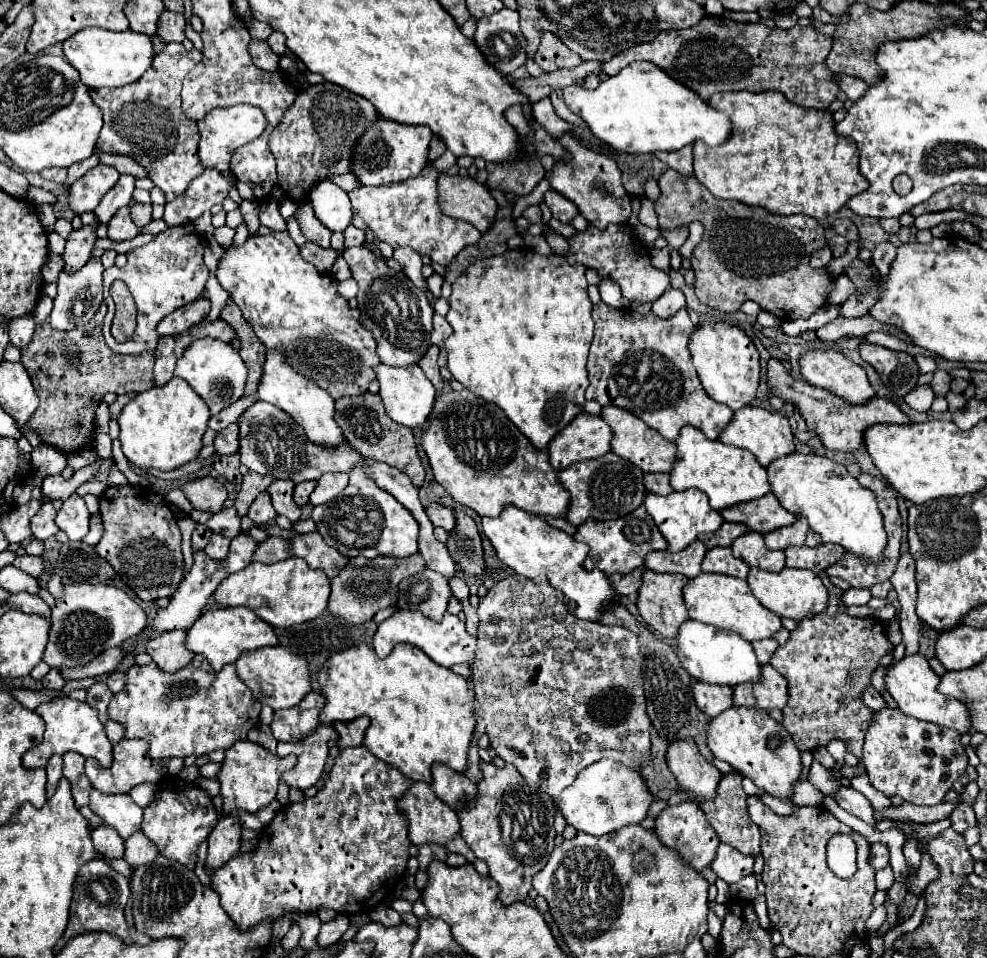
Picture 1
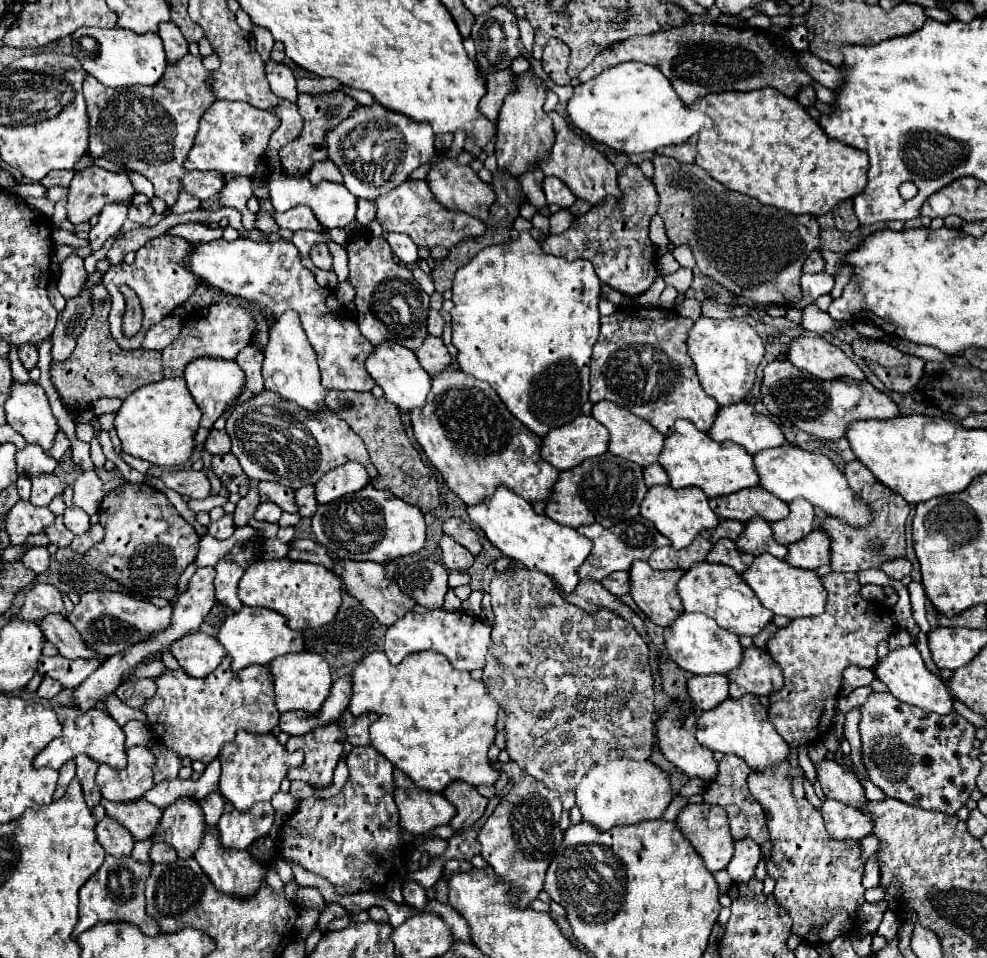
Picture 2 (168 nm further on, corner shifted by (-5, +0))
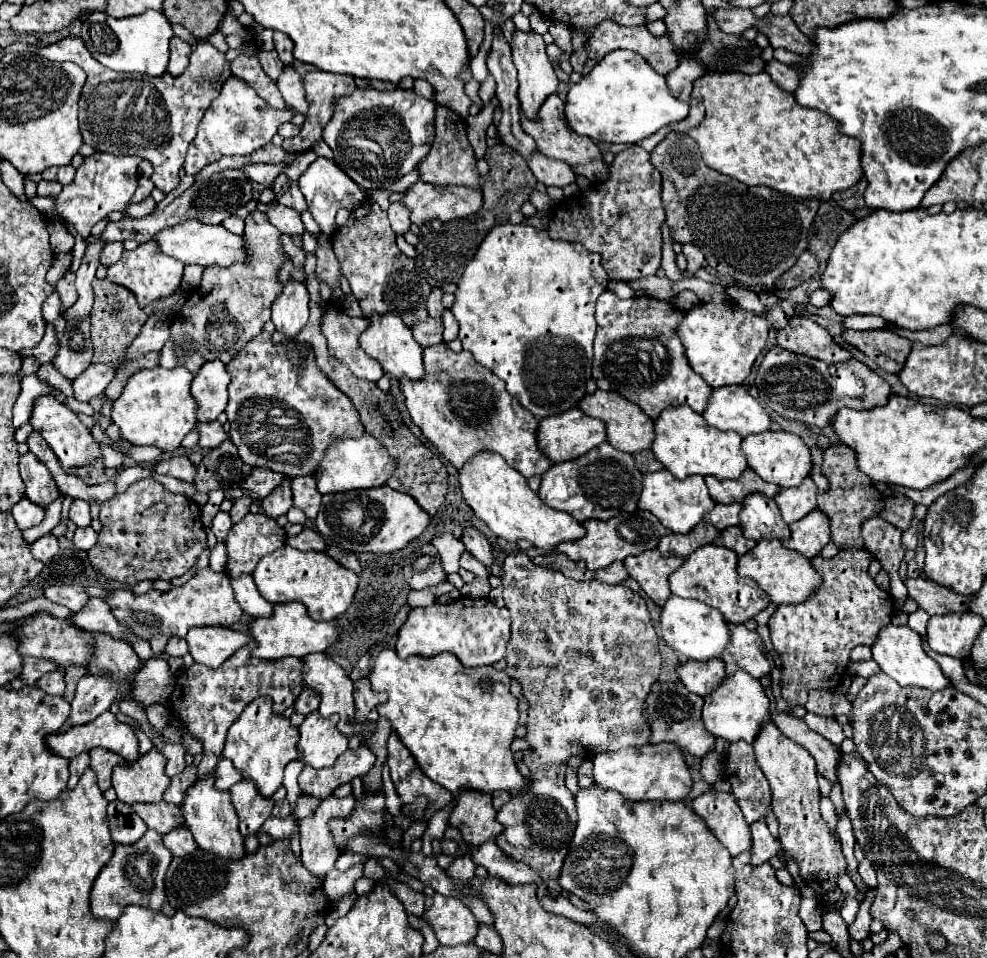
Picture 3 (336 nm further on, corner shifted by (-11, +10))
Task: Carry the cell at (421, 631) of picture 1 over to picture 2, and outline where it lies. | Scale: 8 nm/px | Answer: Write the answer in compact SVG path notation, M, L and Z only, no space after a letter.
M435 609L427 613L409 611L403 619L397 619L385 633L385 655L393 665L401 663L405 655L415 651L437 651L449 659L449 663L459 671L483 669L487 649L491 643L491 627L483 625L479 619L463 613L463 611L445 611Z

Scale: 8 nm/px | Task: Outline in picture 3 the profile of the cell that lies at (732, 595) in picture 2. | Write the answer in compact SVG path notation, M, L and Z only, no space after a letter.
M705 545L693 551L693 555L689 555L685 563L669 575L671 593L687 599L697 599L715 607L729 623L745 623L769 605L769 595L761 591L753 581L739 577L735 567L737 567L737 553L725 547Z

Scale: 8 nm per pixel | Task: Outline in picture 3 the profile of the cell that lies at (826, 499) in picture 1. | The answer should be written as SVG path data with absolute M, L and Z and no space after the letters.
M767 431L743 437L741 453L747 459L747 465L765 481L779 487L797 487L811 473L811 455L801 437L787 431Z

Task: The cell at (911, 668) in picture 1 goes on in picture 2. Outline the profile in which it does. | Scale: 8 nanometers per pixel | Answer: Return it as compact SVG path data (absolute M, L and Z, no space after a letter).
M915 645L889 651L889 655L883 661L879 661L873 671L875 671L877 679L881 679L889 687L889 693L893 697L897 697L899 701L915 705L915 707L923 707L923 709L939 713L939 715L955 713L951 693L947 691L945 683L935 673L931 673L927 669L927 665L925 665L925 661L923 661L923 657L921 657L921 653L917 651Z

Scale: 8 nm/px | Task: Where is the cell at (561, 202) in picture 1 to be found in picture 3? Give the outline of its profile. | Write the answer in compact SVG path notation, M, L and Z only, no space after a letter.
M539 151L533 153L533 157L527 163L529 163L529 169L533 171L533 175L537 177L537 181L541 181L545 185L565 187L575 181L575 173L569 165L565 165L563 161L557 161L557 159L547 159Z

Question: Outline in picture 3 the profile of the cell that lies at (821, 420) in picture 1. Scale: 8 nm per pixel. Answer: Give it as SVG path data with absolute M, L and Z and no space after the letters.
M779 345L767 351L759 365L755 385L759 389L759 401L765 407L785 419L801 421L811 427L827 427L831 417L843 407L873 409L877 405L885 405L891 395L889 383L857 359L827 365L807 355L791 353Z

